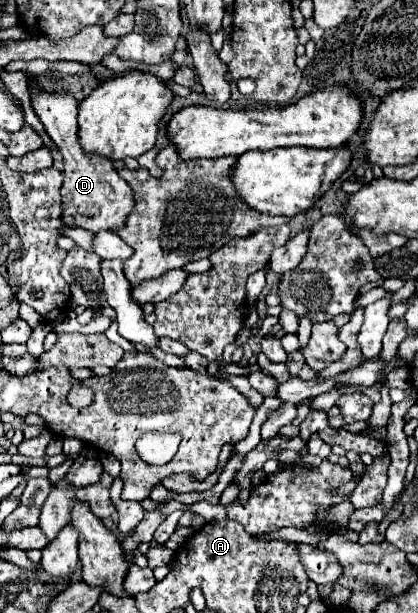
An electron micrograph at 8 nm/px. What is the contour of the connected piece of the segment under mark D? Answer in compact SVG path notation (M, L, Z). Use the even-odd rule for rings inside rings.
M30 75L30 103L36 117L44 123L46 133L58 145L64 157L64 185L62 185L62 221L68 227L86 231L120 229L134 209L134 195L126 181L116 173L112 161L100 155L88 155L78 143L78 101L70 93L46 93Z

